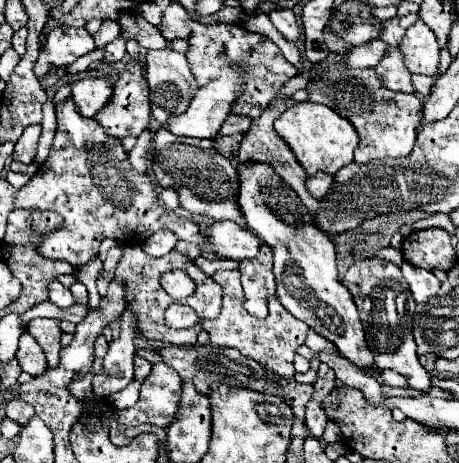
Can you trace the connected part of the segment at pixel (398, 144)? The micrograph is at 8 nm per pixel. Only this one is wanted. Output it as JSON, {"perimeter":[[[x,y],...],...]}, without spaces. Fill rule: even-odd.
{"perimeter":[[[348,47],[328,49],[340,57],[338,63],[330,65],[322,73],[310,71],[310,81],[306,85],[308,101],[322,103],[348,119],[356,133],[360,135],[360,145],[354,151],[356,163],[368,163],[372,159],[398,159],[406,157],[414,147],[414,129],[420,125],[422,101],[416,95],[394,93],[382,85],[382,77],[374,69],[352,69],[346,65],[346,55],[352,51]]]}

